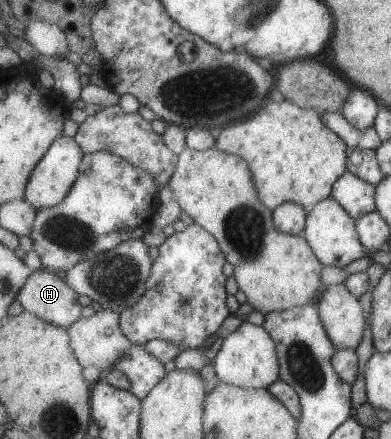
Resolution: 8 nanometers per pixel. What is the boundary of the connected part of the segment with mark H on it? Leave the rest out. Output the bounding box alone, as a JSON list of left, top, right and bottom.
[17,268,82,329]

